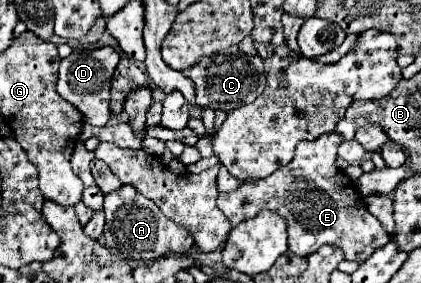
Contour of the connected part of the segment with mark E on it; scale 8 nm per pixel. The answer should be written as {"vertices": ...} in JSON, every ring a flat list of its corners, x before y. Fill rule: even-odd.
{"vertices":[[336,132,322,134,320,138,316,138,312,142,300,142,296,146,296,154,294,154,292,162,288,162,280,170,272,172,268,178,262,178,260,182,242,182,240,188,236,188,228,194,220,194,218,208,224,212,224,216,230,220,232,226,238,226,240,222,244,222,248,218,254,218,258,214,258,208,268,208,268,210,280,214,288,222,288,248,296,256,308,256,308,254,316,252,320,246,332,244,344,252,346,260,364,262,376,248,382,248,384,244,388,244,390,236,384,230,384,226,366,210,362,196,356,194,354,182,348,180,348,176,336,168,336,164,334,164,336,150,342,142,344,140],[354,224,358,226,358,230,350,230,350,226,354,226]]}

